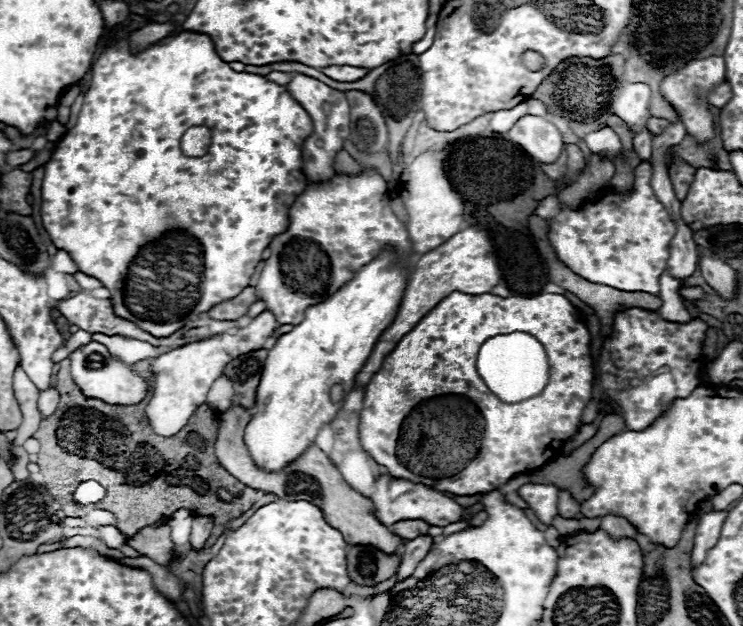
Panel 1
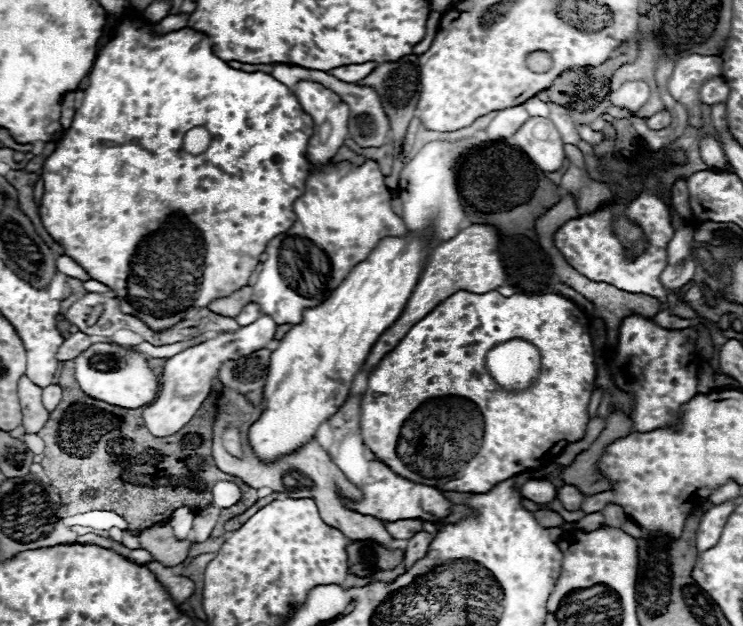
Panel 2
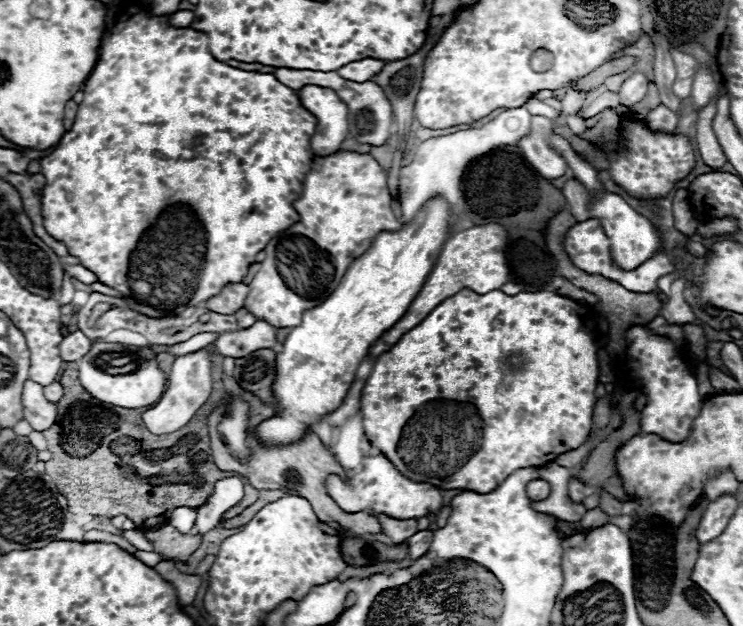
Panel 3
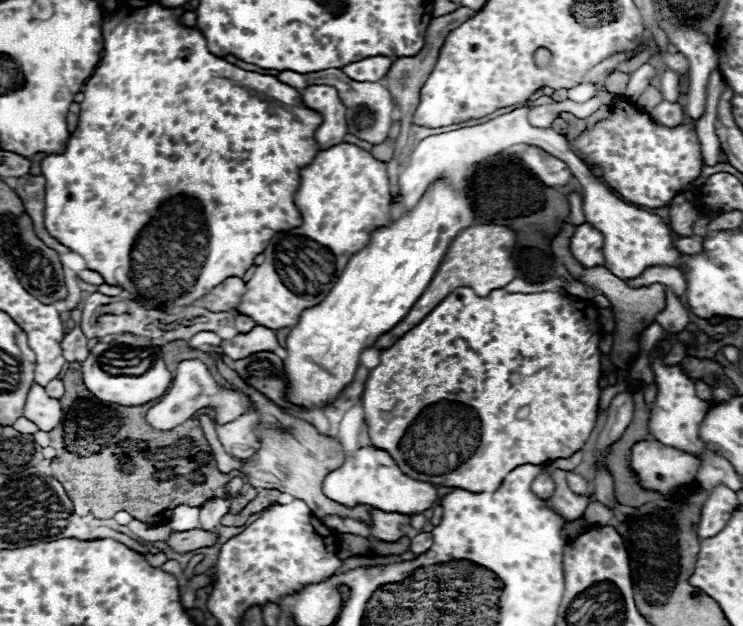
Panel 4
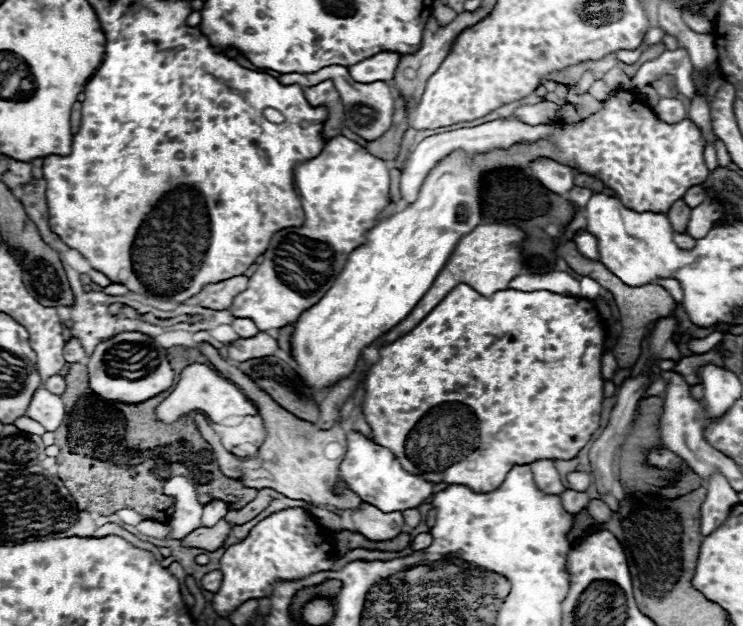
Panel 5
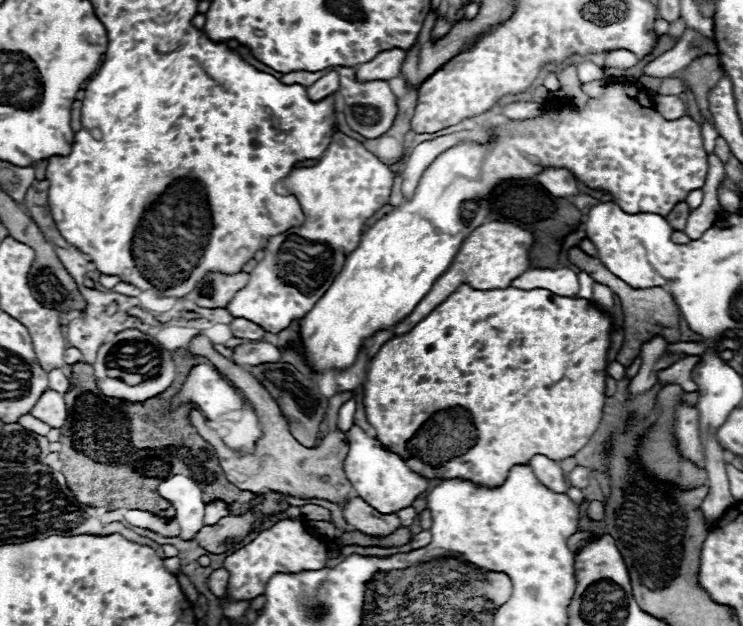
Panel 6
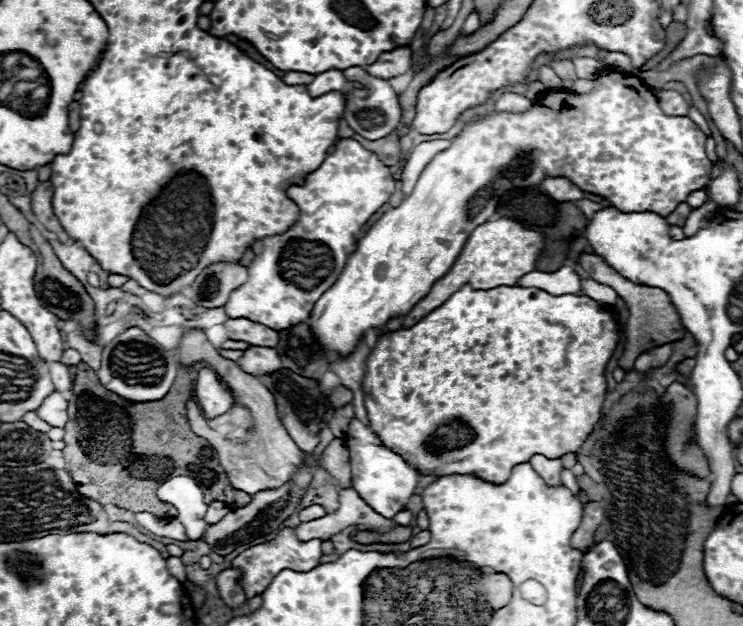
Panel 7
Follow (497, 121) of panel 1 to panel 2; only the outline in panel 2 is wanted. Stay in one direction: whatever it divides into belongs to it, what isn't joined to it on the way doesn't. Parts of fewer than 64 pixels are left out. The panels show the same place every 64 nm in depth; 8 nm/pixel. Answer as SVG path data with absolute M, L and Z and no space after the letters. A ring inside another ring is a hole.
M524 104L516 106L516 108L506 108L506 110L500 110L496 114L496 118L488 124L486 132L488 132L488 138L486 142L490 140L506 140L510 138L524 122Z

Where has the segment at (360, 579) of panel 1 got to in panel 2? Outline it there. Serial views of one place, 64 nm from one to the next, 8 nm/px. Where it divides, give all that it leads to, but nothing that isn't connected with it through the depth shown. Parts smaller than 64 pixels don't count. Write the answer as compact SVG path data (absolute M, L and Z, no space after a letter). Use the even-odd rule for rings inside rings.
M360 540L350 542L346 546L348 554L348 568L356 576L366 576L368 570L394 570L402 564L404 552L402 550L386 550L384 546L372 542L372 540Z

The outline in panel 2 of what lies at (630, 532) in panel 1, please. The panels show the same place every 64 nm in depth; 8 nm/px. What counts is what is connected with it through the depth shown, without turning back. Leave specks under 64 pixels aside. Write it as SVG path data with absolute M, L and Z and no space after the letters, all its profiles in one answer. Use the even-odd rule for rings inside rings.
M608 504L602 510L602 514L604 514L604 526L612 526L612 528L620 528L622 530L622 526L626 522L626 514L624 514L624 510L620 506Z

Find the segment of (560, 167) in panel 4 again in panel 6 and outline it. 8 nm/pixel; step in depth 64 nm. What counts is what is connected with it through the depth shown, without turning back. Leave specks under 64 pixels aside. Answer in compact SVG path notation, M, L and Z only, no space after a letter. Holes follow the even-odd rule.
M544 168L536 180L552 194L558 198L564 196L574 196L578 194L578 186L576 186L576 178L570 170L564 168Z

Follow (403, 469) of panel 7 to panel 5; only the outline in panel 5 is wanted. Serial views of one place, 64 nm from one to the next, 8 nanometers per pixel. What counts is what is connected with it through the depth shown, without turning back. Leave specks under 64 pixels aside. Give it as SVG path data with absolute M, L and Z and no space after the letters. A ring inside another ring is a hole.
M360 434L348 438L348 452L338 470L340 470L340 480L344 480L346 486L356 496L360 496L362 502L372 504L382 512L404 512L408 508L418 508L434 494L432 482L426 482L420 476L402 470L400 462L390 450L374 444L372 440Z

